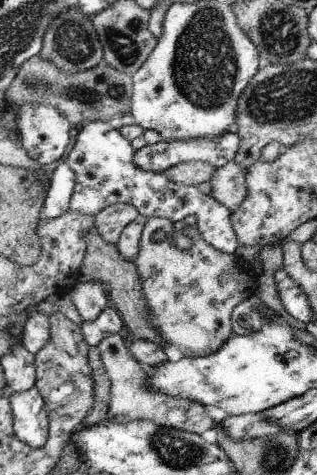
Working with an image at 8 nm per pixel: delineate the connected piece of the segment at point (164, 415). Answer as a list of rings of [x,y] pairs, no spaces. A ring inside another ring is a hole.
[[[120,334],[105,337],[105,340],[96,347],[100,350],[103,364],[111,379],[109,409],[114,412],[115,421],[126,423],[132,420],[150,420],[155,421],[159,426],[200,435],[218,425],[202,404],[184,398],[173,398],[168,394],[152,390],[149,387],[148,375],[126,348]]]

